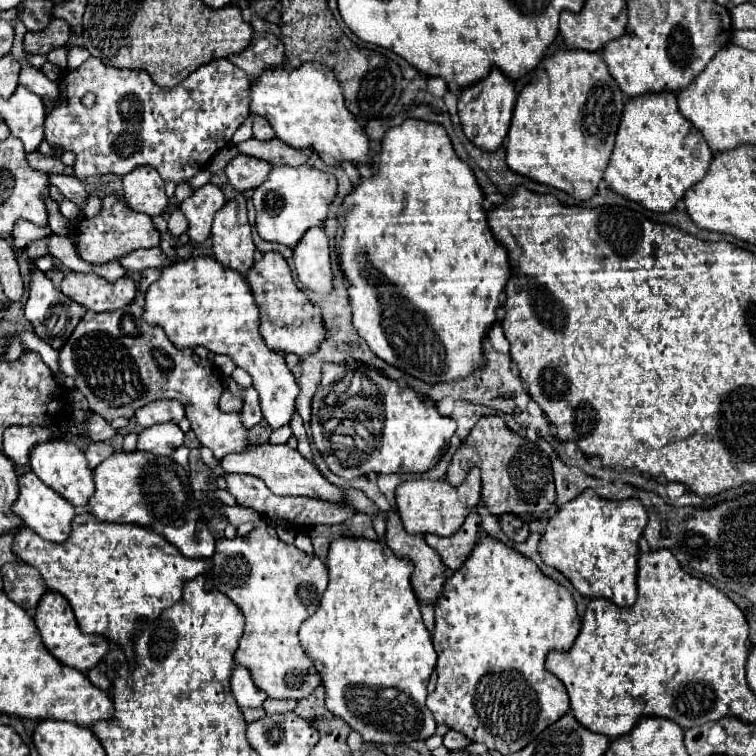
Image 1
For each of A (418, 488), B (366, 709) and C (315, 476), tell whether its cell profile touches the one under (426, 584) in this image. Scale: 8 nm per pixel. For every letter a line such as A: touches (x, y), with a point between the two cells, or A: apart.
A: touches (404, 526)
B: touches (409, 560)
C: apart

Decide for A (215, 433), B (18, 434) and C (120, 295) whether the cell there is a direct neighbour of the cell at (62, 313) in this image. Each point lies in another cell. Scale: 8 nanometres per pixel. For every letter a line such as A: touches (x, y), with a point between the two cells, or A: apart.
A: touches (72, 331)
B: apart
C: touches (73, 300)

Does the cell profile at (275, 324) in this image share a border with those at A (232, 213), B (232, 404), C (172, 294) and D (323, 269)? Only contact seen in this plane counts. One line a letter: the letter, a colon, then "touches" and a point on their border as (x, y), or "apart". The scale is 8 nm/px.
A: touches (248, 268)
B: apart
C: touches (259, 318)
D: touches (295, 279)

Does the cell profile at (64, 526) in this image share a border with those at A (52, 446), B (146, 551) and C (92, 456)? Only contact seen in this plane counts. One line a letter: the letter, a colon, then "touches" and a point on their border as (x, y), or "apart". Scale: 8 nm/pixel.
A: touches (54, 489)
B: touches (48, 540)
C: apart

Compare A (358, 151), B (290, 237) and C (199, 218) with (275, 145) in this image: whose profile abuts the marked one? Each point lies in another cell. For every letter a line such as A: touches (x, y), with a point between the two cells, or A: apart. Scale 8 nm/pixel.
A: touches (293, 145)
B: touches (288, 165)
C: apart

